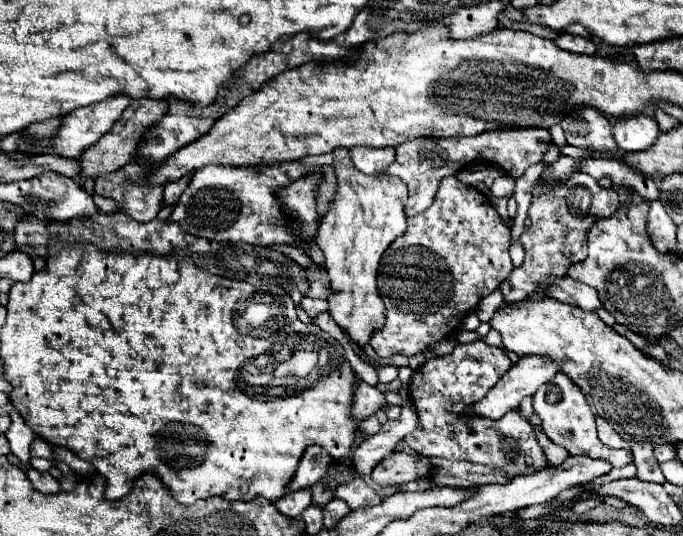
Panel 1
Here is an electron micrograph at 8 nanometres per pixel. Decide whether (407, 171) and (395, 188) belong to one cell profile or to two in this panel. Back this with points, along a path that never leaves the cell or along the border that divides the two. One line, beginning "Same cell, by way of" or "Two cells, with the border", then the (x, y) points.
Two cells, with the border (385, 172), (388, 175), (400, 177), (408, 186), (408, 202), (405, 206), (407, 218)

